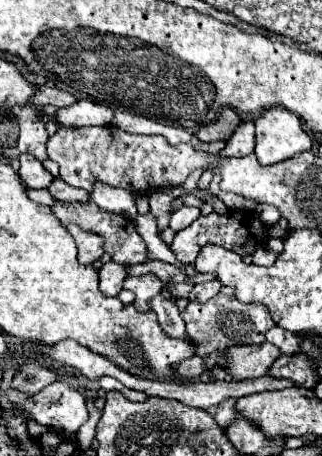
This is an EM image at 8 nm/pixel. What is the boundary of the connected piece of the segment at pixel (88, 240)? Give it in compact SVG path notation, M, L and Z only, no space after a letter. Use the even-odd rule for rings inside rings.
M69 225L67 231L73 235L77 249L79 249L79 263L81 265L91 265L93 261L101 259L103 255L103 239L95 233L87 233L79 229L77 225Z

